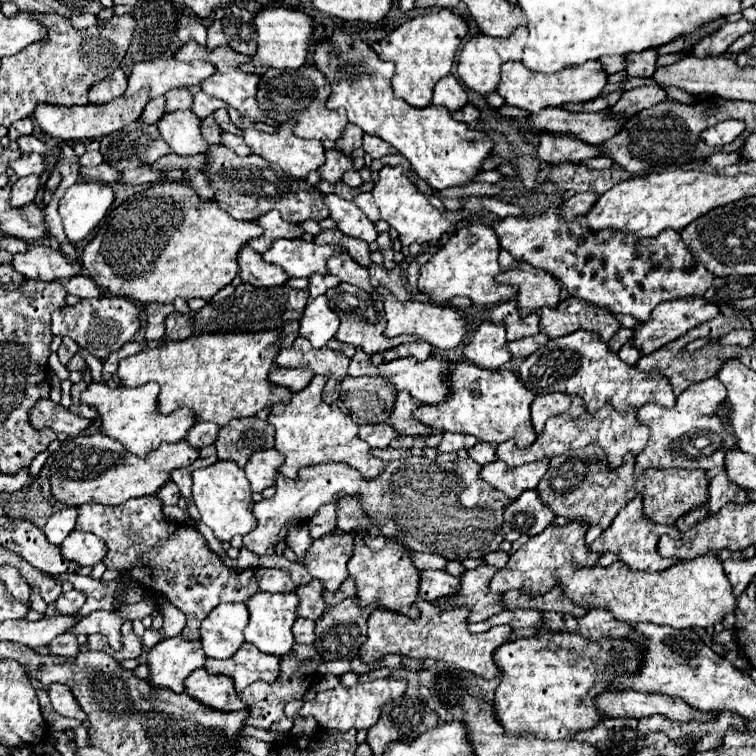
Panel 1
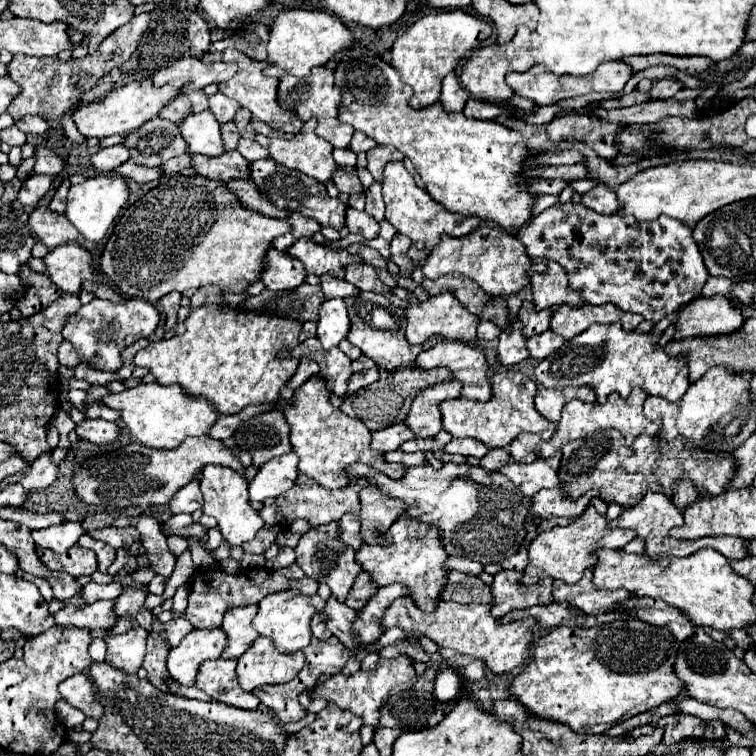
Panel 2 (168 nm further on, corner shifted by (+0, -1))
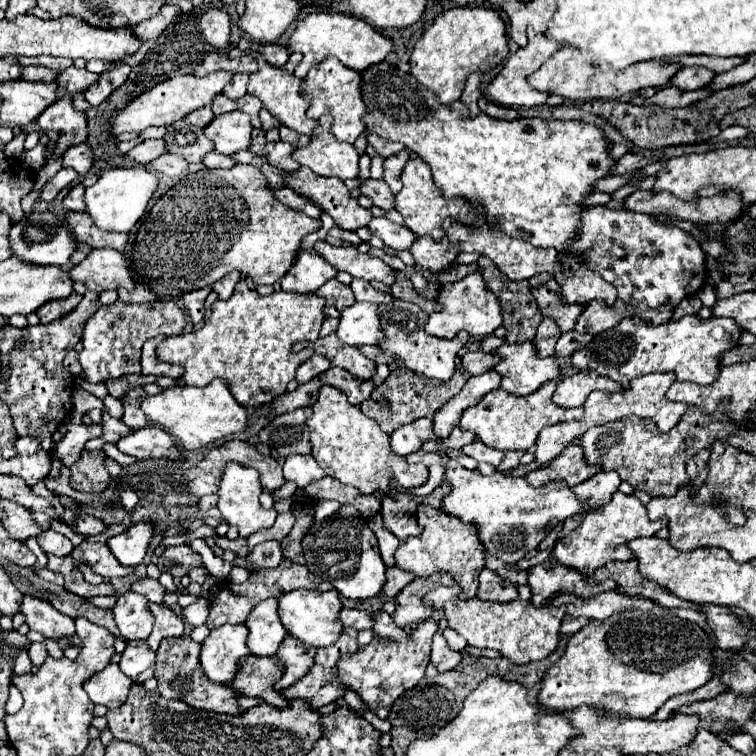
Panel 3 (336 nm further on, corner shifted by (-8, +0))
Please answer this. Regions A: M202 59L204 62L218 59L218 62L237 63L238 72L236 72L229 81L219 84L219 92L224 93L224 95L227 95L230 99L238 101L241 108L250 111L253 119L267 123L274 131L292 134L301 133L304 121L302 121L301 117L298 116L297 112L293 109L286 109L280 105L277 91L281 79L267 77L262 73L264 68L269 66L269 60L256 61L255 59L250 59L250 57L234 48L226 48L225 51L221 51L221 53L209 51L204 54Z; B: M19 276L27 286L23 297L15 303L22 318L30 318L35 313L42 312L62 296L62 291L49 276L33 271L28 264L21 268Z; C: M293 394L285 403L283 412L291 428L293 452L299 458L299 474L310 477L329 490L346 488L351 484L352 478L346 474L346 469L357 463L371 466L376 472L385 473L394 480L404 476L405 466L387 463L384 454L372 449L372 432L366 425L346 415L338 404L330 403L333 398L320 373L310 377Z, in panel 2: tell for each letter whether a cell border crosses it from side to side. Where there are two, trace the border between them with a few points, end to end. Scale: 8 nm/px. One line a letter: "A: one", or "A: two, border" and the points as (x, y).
A: one
B: one
C: one

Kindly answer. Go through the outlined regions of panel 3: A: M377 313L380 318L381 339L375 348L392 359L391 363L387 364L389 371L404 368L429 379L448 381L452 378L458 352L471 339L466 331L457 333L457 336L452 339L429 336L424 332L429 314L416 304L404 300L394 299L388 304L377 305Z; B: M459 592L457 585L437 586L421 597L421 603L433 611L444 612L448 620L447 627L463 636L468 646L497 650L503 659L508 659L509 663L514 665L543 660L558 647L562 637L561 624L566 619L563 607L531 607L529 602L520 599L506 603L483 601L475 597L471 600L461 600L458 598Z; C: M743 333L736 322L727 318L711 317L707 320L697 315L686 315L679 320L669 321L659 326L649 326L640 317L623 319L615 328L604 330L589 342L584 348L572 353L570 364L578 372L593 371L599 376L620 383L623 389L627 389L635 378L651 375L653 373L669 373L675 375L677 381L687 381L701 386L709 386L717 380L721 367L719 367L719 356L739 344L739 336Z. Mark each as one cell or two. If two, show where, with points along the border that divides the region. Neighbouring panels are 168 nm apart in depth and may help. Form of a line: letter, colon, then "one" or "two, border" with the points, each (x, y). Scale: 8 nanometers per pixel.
A: one
B: one
C: one

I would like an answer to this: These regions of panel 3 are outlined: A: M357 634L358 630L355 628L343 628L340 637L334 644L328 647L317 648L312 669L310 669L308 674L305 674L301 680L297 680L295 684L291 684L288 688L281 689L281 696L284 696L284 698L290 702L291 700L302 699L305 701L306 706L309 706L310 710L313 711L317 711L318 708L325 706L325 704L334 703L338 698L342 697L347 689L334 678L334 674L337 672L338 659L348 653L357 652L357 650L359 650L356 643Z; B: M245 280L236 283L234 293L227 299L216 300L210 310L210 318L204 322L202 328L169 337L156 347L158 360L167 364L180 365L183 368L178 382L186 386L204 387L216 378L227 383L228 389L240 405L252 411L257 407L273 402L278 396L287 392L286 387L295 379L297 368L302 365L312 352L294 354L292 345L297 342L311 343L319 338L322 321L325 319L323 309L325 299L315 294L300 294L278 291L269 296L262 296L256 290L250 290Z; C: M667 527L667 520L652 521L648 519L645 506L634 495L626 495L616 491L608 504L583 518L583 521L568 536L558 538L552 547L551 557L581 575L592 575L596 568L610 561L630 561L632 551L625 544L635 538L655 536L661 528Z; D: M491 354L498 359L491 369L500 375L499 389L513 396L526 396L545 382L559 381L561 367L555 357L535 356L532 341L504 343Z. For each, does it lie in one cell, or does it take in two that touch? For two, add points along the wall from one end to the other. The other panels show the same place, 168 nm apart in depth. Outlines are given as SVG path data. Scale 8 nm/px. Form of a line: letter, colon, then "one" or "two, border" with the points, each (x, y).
A: one
B: one
C: one
D: one

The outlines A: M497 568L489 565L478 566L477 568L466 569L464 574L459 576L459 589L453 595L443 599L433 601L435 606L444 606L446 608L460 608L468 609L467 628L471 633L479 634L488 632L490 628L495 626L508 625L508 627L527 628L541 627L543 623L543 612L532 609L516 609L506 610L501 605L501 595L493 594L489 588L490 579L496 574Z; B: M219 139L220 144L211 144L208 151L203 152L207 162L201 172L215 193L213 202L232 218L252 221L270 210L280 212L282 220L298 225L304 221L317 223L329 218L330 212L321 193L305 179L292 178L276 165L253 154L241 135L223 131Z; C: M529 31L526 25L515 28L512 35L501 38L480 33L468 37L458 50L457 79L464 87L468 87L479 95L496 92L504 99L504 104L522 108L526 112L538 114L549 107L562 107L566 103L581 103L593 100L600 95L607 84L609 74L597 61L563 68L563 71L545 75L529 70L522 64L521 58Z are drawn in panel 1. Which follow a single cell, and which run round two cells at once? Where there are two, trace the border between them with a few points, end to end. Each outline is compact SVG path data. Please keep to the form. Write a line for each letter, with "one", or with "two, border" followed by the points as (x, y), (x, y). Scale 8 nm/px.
A: two, border (503, 609), (480, 621), (467, 623)
B: two, border (220, 143), (237, 155), (243, 156), (251, 153)
C: two, border (520, 61), (509, 60), (500, 67), (499, 80), (495, 86), (495, 91)

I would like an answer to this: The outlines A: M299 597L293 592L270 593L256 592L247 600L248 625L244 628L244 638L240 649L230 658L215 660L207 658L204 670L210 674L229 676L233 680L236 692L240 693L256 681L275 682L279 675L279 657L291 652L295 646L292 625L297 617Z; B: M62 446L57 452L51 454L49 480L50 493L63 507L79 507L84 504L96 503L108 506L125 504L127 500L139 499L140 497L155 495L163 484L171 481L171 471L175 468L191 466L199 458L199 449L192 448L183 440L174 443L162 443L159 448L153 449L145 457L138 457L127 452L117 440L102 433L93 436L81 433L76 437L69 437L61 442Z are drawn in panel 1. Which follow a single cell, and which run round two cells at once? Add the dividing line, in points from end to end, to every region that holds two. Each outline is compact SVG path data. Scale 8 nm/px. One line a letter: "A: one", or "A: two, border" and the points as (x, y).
A: two, border (245, 641), (248, 641), (265, 653), (279, 656)
B: one

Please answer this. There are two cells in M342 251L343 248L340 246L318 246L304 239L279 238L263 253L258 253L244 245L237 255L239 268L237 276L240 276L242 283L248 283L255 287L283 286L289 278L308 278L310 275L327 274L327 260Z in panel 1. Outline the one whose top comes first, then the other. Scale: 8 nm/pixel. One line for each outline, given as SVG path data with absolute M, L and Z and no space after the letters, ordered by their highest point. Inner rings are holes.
M279 238L261 255L264 261L282 268L289 278L308 278L327 274L327 260L342 251L340 246L318 246L304 239Z
M244 245L237 255L237 266L242 283L248 283L255 287L283 286L289 276L282 268L264 261L261 253L251 250Z

